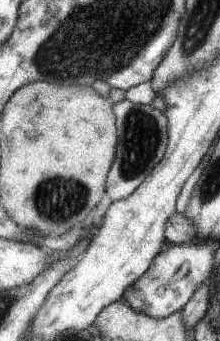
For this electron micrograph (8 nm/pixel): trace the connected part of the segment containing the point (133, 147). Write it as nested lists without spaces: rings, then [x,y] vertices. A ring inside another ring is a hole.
[[[127,99],[115,103],[113,112],[116,118],[118,141],[113,164],[109,169],[105,190],[112,202],[124,199],[144,181],[165,156],[168,147],[168,120],[166,114],[153,105],[136,105]]]

